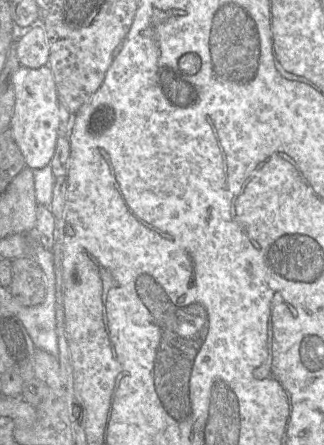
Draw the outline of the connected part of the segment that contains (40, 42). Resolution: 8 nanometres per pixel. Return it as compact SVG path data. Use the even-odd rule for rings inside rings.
M36 26L24 33L16 43L21 66L40 68L48 65L49 44L42 26Z

